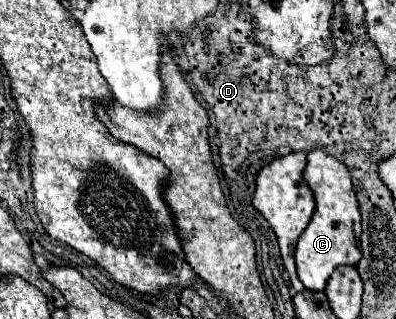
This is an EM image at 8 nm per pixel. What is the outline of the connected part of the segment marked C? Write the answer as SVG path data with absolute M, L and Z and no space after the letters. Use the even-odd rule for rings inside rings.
M319 149L309 151L303 177L305 177L307 185L313 189L317 207L311 217L311 223L301 233L297 247L295 247L297 275L299 275L299 281L305 285L305 289L325 291L327 279L331 277L331 273L337 267L341 267L341 265L355 267L361 259L359 205L355 199L353 185L351 185L351 175L349 175L347 167L343 167L343 163L339 163L335 157L319 151Z

